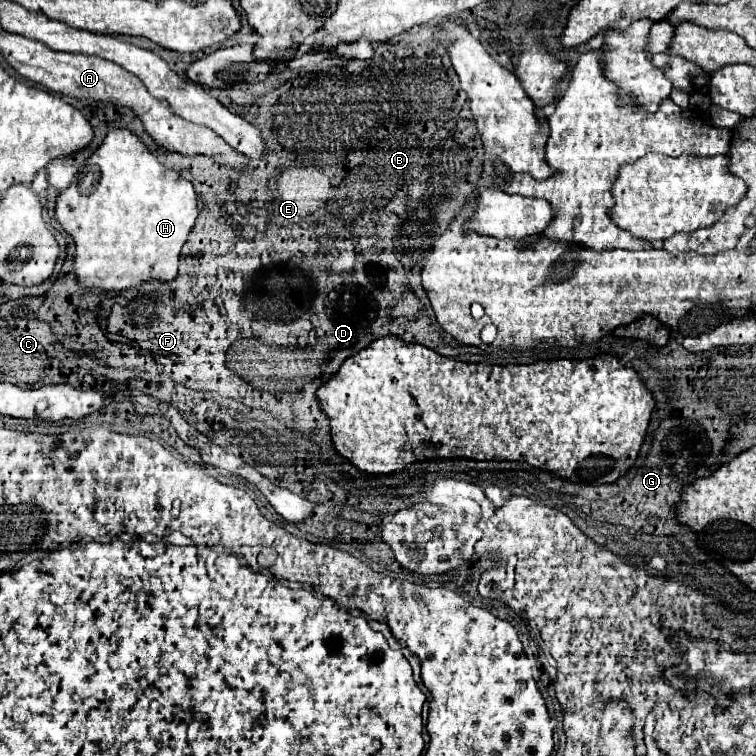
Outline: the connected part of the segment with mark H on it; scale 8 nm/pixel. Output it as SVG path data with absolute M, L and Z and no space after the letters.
M112 129L108 131L106 139L102 141L102 145L84 161L84 169L76 175L76 181L58 195L58 201L56 201L56 221L72 235L74 243L76 243L76 257L74 257L74 269L76 269L76 277L82 281L84 287L94 287L94 289L100 289L100 291L122 291L122 289L128 289L128 287L134 287L142 281L148 281L148 279L162 279L162 281L172 281L176 275L178 275L178 261L180 261L180 249L182 245L186 243L194 223L196 223L196 217L198 217L198 197L196 197L196 191L192 187L190 181L182 179L180 173L168 169L166 165L162 165L156 155L138 139L138 135L130 129Z

